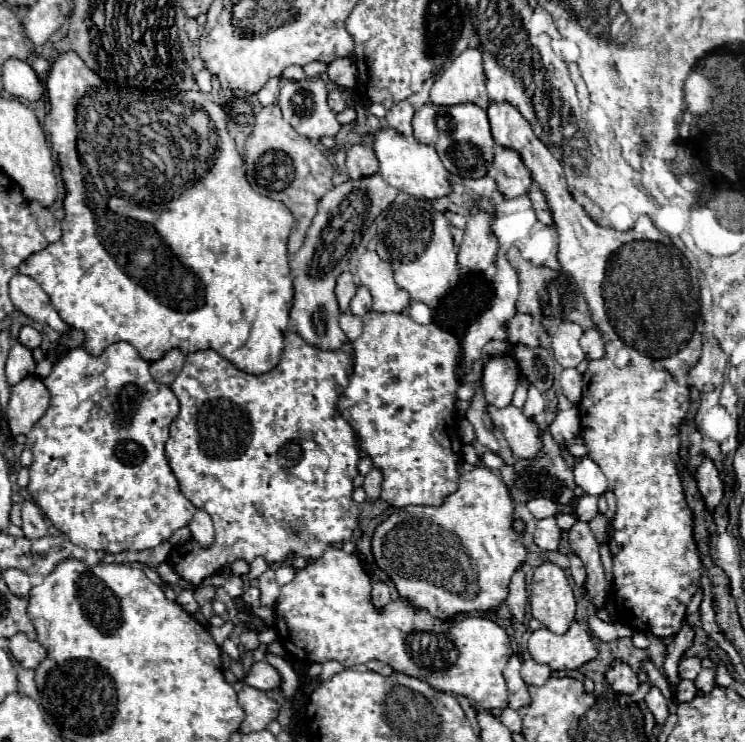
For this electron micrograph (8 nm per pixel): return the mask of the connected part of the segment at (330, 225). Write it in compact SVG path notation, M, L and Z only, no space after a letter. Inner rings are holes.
M376 173L358 181L350 179L322 197L318 213L306 231L302 249L290 259L290 269L294 273L294 303L290 309L290 319L296 327L296 333L310 345L320 349L340 349L348 341L338 327L340 311L334 295L334 285L344 271L352 249L360 245L364 223L372 223L396 199L396 195L398 189L388 185Z

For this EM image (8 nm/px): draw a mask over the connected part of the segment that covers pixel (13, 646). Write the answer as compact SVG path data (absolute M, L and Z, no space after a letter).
M16 633L10 639L10 653L24 669L36 669L46 657L46 649L38 641L28 639L24 633Z

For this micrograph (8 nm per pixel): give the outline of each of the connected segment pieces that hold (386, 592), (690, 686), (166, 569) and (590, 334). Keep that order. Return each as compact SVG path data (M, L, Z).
M376 581L372 585L372 601L376 607L384 607L390 601L390 587L384 581Z
M682 679L680 685L678 685L678 695L676 695L676 699L678 699L678 703L686 703L686 701L692 701L692 699L696 697L696 693L698 693L698 689L696 689L694 681Z
M162 563L162 565L158 565L158 569L156 569L158 573L160 573L160 577L168 583L168 585L178 585L178 587L182 587L182 589L186 589L188 587L188 583L186 581L182 581L172 569L170 569L170 565L168 563Z
M598 329L584 331L584 335L580 339L580 345L582 345L588 361L604 357L604 339L602 339L602 333Z

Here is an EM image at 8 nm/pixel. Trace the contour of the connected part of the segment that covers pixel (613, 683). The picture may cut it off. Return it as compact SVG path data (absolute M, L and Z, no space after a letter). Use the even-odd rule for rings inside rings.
M614 663L612 667L610 667L610 671L606 673L606 683L614 689L614 691L618 691L618 693L628 693L628 695L632 695L636 689L638 689L638 677L636 677L636 673L628 667L628 665L624 665L624 663Z

